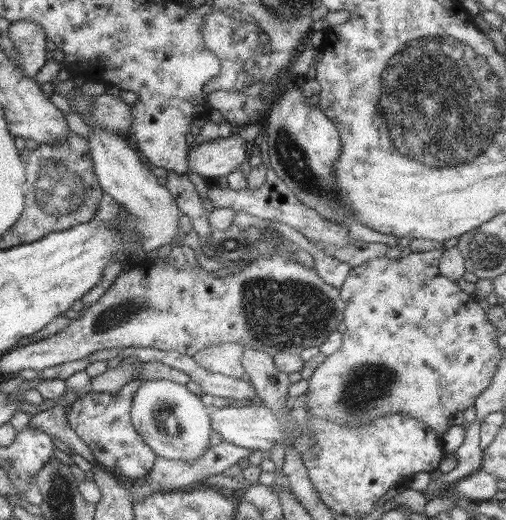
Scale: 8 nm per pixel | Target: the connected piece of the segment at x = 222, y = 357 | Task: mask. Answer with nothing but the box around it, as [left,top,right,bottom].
[192,343,244,379]

